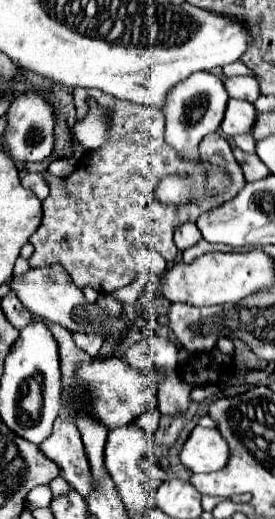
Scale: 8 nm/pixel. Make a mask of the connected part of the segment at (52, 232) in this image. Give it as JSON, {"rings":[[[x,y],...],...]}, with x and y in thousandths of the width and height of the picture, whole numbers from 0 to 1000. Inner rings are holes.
{"rings":[[[273,171],[273,206],[280,206],[280,233],[295,233],[324,218],[324,202],[309,198],[316,187],[338,187],[375,210],[389,225],[389,252],[396,268],[360,287],[338,287],[331,295],[309,295],[287,306],[280,326],[244,341],[200,341],[178,329],[156,333],[164,349],[178,353],[178,380],[156,387],[156,426],[142,441],[120,449],[105,468],[120,468],[127,487],[105,499],[113,514],[178,514],[193,507],[215,507],[236,514],[236,522],[258,530],[265,545],[280,553],[338,553],[367,565],[404,565],[433,553],[469,549],[462,541],[462,495],[484,476],[542,476],[593,491],[607,507],[629,507],[644,495],[644,476],[629,464],[629,445],[665,430],[658,422],[658,399],[615,399],[593,395],[571,376],[564,360],[571,353],[636,333],[702,333],[716,341],[716,326],[680,310],[636,310],[644,295],[600,276],[593,252],[600,252],[600,222],[549,206],[513,206],[469,195],[433,195],[404,183],[382,183],[360,171]]]}

